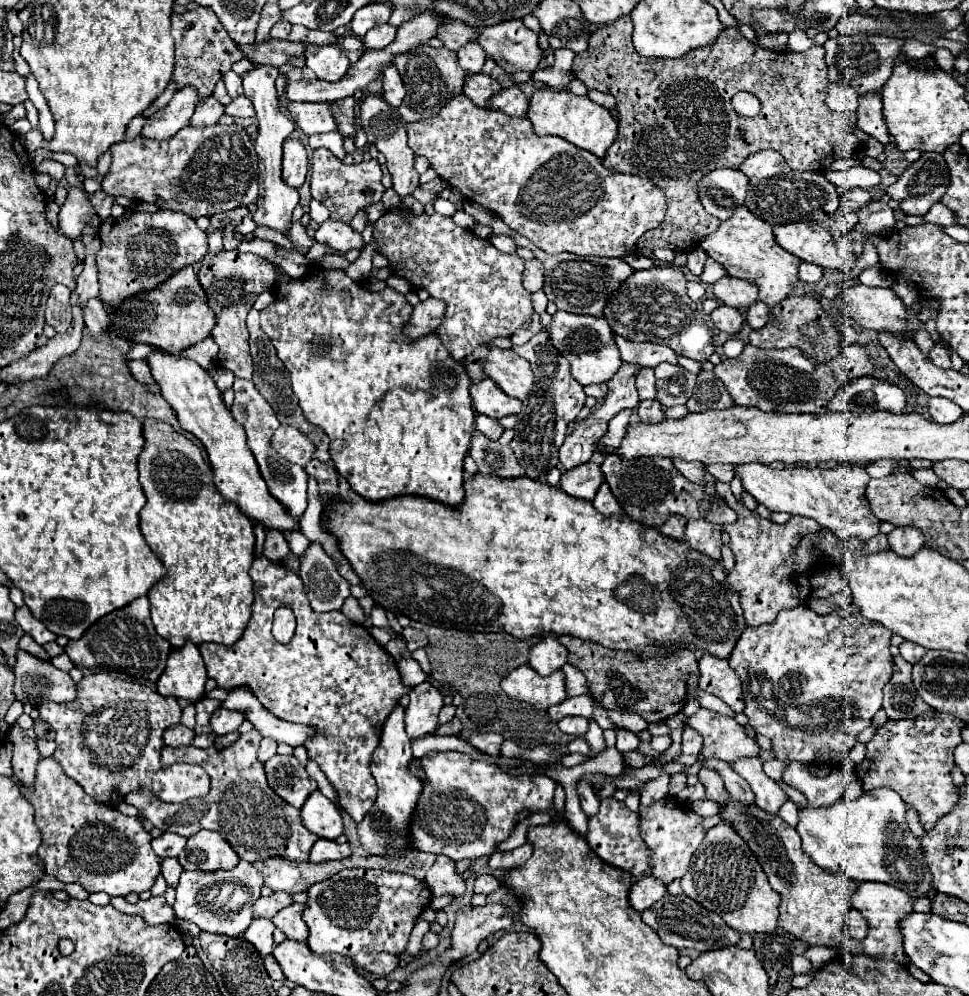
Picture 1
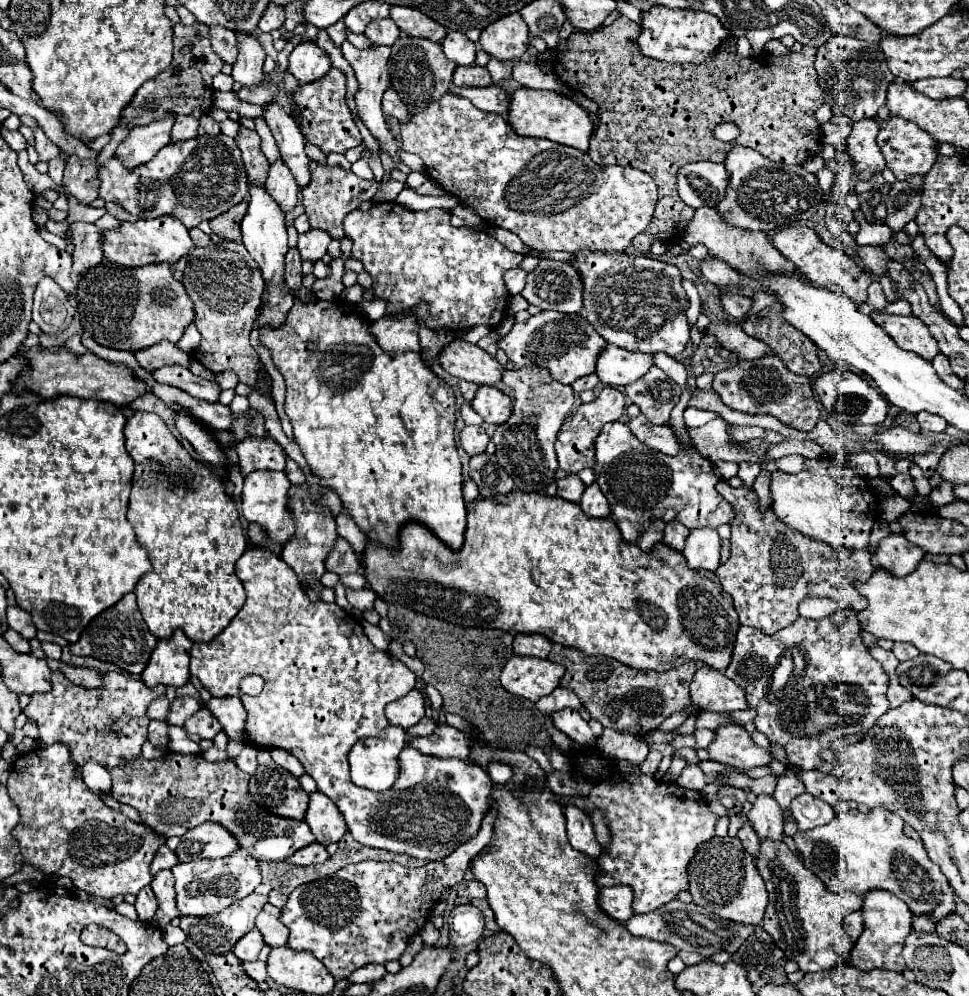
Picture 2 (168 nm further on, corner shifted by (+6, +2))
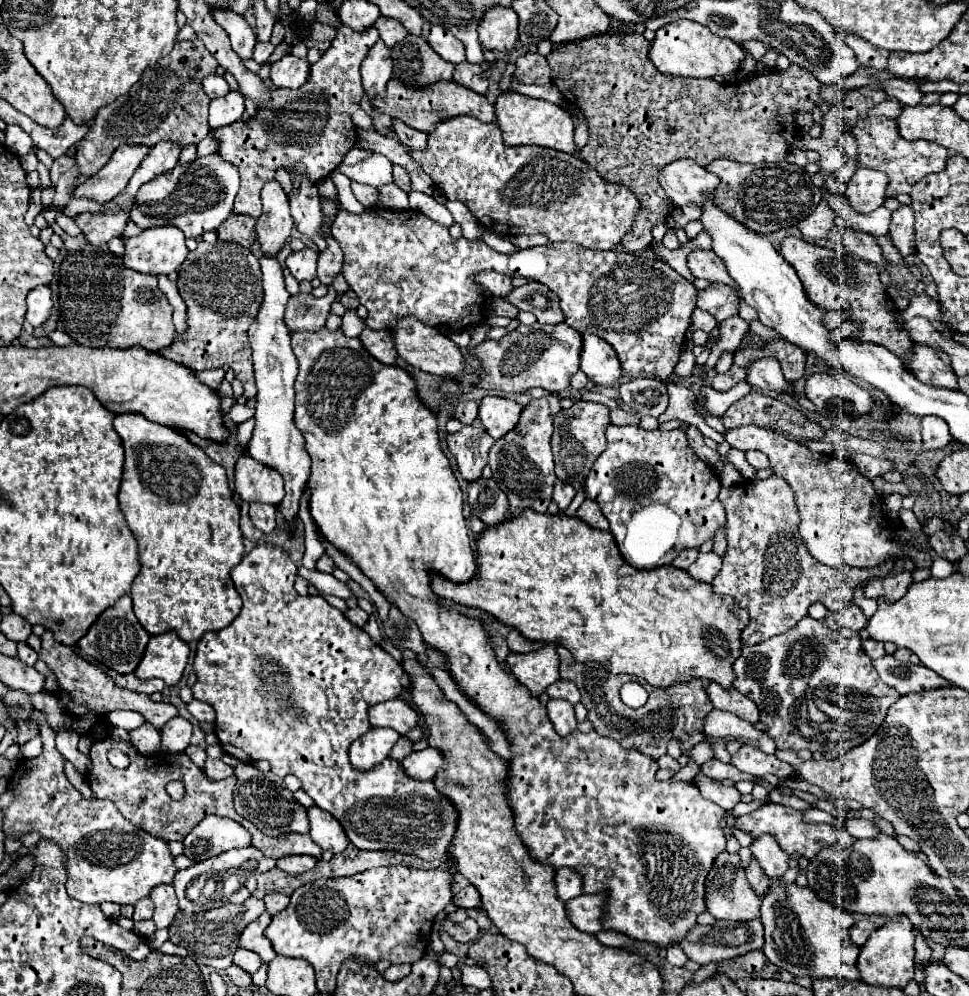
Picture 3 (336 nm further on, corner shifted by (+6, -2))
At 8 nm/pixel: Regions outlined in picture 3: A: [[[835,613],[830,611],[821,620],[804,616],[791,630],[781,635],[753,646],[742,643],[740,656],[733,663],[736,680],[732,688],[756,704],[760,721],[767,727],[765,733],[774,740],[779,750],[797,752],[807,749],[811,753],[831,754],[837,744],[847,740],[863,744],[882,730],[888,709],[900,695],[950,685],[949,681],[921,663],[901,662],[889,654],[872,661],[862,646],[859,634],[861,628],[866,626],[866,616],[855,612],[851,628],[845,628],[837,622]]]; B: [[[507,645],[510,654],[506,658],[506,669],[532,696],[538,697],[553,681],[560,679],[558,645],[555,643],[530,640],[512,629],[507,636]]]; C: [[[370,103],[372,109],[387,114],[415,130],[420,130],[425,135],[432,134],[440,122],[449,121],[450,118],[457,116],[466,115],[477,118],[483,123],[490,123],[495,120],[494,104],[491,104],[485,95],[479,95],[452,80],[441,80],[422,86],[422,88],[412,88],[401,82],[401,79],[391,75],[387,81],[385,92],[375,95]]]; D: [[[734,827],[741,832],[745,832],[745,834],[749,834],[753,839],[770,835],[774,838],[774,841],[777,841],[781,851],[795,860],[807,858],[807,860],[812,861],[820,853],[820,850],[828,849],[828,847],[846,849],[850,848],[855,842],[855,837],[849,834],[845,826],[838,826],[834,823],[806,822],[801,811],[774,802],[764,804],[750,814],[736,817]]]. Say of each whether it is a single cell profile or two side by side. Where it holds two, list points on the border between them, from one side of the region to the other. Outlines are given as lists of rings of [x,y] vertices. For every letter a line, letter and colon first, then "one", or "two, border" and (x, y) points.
A: two, border (872, 661), (872, 666), (878, 676), (899, 695)
B: two, border (544, 643), (535, 651), (525, 653), (510, 651)
C: one
D: one

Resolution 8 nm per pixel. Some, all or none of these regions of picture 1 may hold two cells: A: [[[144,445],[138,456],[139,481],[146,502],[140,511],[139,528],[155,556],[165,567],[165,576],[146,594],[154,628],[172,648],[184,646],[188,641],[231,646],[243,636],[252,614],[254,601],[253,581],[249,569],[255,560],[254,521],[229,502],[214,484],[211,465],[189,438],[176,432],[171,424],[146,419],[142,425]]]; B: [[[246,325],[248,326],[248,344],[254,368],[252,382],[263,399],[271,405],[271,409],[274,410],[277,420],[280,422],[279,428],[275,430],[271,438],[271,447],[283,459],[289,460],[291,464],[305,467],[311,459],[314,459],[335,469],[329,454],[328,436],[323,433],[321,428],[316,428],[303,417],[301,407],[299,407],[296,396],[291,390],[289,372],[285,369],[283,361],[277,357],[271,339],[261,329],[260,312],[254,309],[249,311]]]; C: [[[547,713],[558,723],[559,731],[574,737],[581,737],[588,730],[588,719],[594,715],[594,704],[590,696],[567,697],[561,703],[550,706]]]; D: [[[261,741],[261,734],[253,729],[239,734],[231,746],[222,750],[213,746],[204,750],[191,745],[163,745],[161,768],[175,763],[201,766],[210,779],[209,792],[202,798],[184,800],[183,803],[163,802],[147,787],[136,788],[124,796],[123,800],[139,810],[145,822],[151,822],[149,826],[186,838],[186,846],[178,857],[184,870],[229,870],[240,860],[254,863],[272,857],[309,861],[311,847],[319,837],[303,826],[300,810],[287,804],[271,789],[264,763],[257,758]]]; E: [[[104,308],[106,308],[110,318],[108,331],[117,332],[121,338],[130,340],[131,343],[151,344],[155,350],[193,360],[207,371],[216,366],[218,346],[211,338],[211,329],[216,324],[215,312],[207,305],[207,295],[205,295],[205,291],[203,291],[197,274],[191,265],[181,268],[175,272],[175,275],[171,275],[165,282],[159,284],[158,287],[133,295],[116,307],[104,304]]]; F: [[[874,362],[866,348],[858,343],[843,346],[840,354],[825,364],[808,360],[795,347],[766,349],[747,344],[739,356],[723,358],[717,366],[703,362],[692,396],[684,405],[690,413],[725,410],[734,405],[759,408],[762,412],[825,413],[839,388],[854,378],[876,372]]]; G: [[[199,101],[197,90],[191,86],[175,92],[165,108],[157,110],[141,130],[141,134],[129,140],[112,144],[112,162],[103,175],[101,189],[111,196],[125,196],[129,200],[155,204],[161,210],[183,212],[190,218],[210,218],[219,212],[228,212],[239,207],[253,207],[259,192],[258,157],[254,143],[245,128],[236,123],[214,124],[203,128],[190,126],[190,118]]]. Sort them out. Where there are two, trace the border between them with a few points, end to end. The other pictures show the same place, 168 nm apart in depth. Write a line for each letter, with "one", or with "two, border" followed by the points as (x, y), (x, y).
A: one
B: two, border (280, 425), (286, 424), (296, 427), (314, 445), (313, 458)
C: two, border (587, 719), (581, 716), (566, 715), (558, 723)
D: two, border (186, 839), (199, 829), (214, 830), (228, 843), (240, 859)
E: two, border (210, 337), (207, 336), (188, 345), (179, 355)
F: two, border (714, 366), (712, 373), (724, 386), (733, 405)
G: two, border (189, 125), (185, 125), (167, 139), (141, 138), (140, 135)

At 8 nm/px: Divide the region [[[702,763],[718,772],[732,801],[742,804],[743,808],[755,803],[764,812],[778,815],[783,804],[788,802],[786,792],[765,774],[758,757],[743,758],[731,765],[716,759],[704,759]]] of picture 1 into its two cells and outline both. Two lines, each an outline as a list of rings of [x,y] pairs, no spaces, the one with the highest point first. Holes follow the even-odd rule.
[[[743,758],[732,762],[731,768],[741,775],[749,784],[754,795],[755,806],[764,812],[778,815],[785,802],[787,794],[774,780],[765,774],[762,761],[756,758]]]
[[[704,759],[702,763],[704,767],[718,772],[732,801],[742,804],[743,808],[750,808],[754,804],[754,795],[749,784],[731,768],[730,764],[716,759]]]

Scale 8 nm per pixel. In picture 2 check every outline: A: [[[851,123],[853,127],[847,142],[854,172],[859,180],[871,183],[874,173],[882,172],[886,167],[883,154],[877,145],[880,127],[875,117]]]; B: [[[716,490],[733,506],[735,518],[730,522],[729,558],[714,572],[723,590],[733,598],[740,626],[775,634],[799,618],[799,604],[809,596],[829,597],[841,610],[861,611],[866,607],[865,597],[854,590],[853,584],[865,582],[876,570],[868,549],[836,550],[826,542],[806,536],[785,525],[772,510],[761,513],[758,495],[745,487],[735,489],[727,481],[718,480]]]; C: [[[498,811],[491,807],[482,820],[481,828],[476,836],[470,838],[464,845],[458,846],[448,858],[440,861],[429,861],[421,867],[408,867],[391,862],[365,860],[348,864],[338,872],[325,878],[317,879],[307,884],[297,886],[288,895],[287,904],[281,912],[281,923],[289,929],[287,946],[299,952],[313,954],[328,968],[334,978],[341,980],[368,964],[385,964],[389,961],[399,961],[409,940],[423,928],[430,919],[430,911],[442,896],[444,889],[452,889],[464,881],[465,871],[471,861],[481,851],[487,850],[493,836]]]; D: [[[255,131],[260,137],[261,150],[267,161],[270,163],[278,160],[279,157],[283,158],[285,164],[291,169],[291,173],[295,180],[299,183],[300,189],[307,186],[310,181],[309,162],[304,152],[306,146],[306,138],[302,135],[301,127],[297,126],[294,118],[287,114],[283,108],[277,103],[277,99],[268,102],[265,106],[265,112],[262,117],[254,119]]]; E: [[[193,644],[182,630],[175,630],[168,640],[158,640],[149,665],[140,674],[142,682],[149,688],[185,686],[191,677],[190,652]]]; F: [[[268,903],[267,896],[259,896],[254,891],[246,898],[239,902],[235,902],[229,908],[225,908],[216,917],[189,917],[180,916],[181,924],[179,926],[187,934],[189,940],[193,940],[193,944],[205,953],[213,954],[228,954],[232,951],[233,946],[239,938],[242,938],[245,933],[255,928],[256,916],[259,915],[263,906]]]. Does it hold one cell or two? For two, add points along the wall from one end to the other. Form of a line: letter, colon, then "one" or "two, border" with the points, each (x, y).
A: one
B: one
C: one
D: two, border (262, 116), (274, 137), (280, 156)
E: one
F: one

